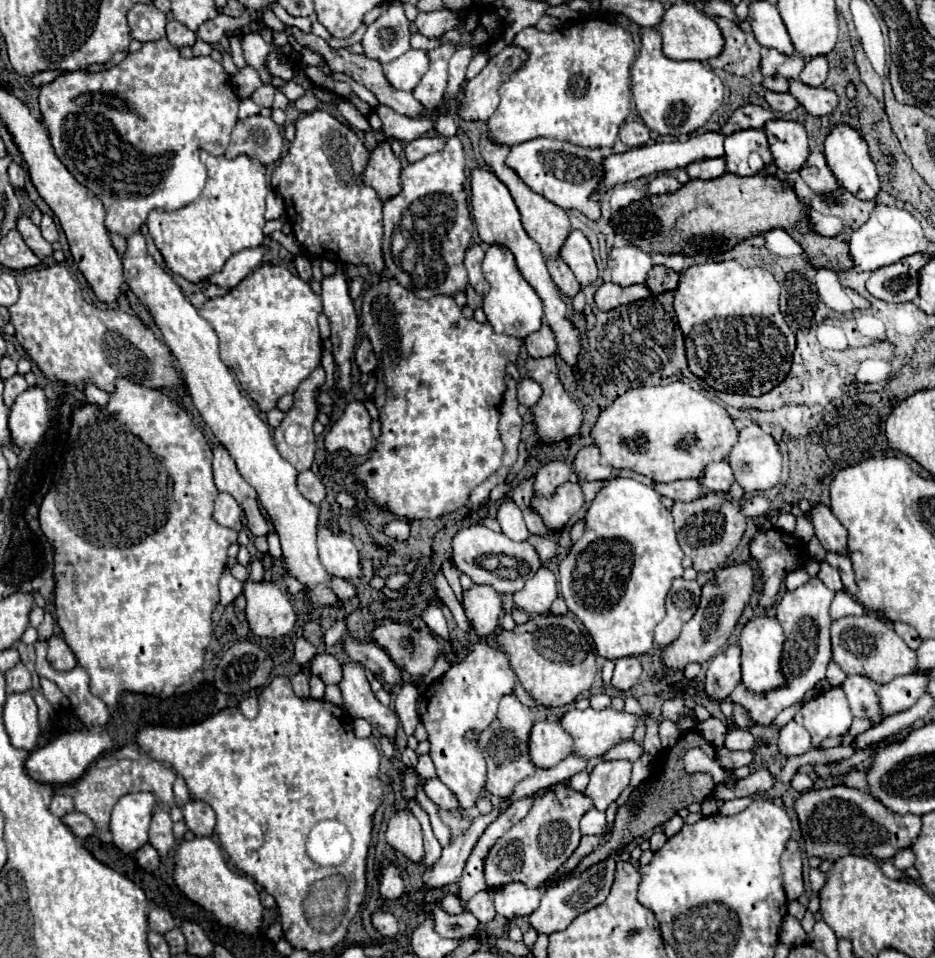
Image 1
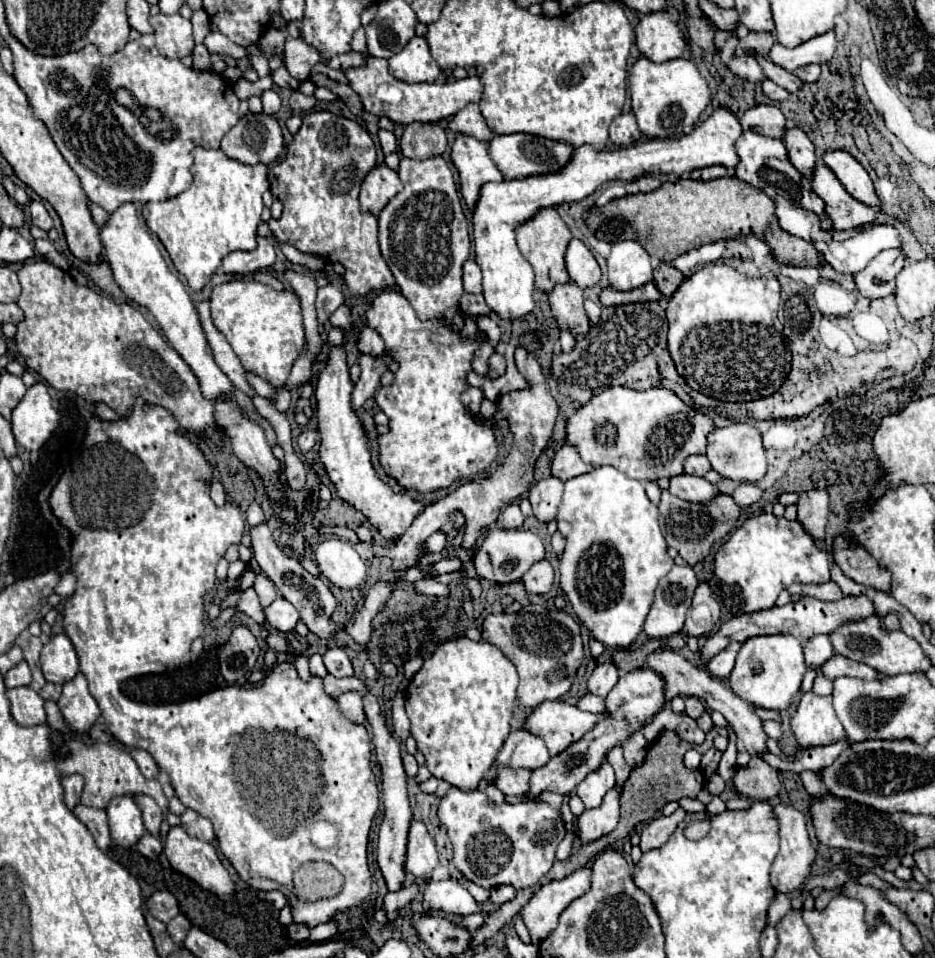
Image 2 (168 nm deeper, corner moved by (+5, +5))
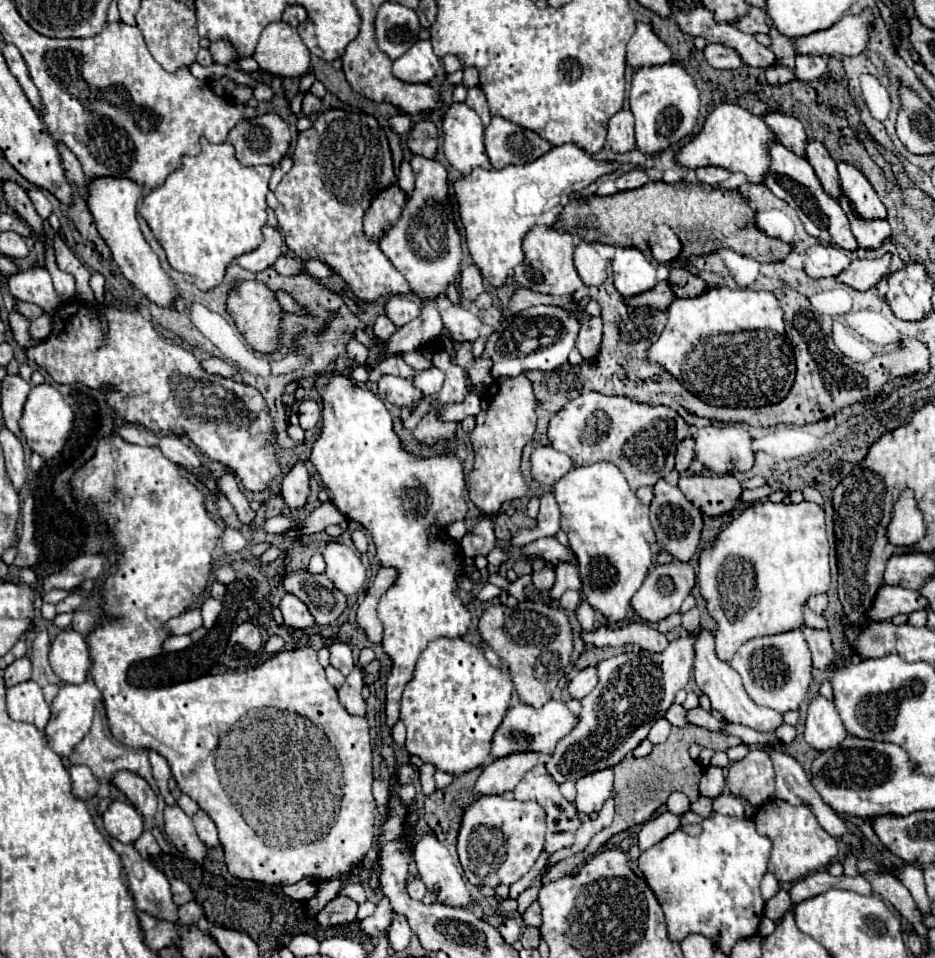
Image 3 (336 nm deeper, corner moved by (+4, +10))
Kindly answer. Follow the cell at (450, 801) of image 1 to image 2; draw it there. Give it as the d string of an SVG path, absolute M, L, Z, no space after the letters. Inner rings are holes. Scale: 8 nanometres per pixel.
M451 786L439 804L439 820L449 832L449 840L453 844L453 864L463 872L463 876L483 888L493 888L501 884L513 884L517 890L537 884L553 866L555 852L561 840L565 838L565 824L561 818L561 810L551 808L547 802L539 800L523 800L519 804L493 804L487 802L485 792L471 790L463 792Z

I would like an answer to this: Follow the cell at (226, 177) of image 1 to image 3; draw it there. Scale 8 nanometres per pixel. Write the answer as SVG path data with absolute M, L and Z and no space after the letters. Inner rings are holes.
M204 137L200 139L202 151L196 157L182 157L180 169L168 175L168 181L162 187L152 189L138 207L138 213L146 219L158 243L164 247L168 263L180 271L194 277L196 287L200 291L210 291L218 287L224 279L226 267L240 255L254 251L262 243L262 227L266 223L266 193L268 181L272 175L270 165L244 167L234 157L234 149L230 143L208 143Z

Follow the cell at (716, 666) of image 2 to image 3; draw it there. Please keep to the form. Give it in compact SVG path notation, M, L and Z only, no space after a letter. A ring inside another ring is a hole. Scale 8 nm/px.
M802 501L798 505L790 503L790 505L784 505L784 503L754 503L750 505L748 509L744 509L738 517L732 519L732 523L728 523L720 535L716 537L716 541L712 543L710 549L704 549L700 553L700 559L698 559L698 585L700 585L700 593L706 601L706 609L710 613L710 617L718 623L718 631L716 631L716 653L720 659L724 661L730 661L732 655L736 653L736 649L746 643L748 639L752 637L762 637L762 635L776 635L776 633L784 633L784 631L792 631L792 629L798 629L804 625L804 605L806 601L812 597L812 595L820 595L820 593L826 593L828 591L828 585L830 585L830 565L828 565L828 539L826 539L826 527L824 527L824 509L816 503L810 503L810 501ZM752 567L754 567L754 573L756 573L756 601L752 601Z

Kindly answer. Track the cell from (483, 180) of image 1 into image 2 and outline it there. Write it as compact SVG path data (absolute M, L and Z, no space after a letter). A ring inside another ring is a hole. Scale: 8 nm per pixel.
M459 134L451 146L451 160L459 170L461 194L469 206L475 210L475 202L479 202L479 190L487 182L503 182L503 174L491 160L487 146L473 136Z

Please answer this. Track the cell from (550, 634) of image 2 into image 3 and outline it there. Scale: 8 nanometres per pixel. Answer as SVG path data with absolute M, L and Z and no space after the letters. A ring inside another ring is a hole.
M522 601L514 609L506 605L490 605L478 623L482 641L504 661L504 665L510 669L512 683L516 687L516 693L522 703L530 707L542 707L546 701L552 699L552 691L556 689L562 675L566 675L566 667L570 663L572 655L572 629L568 623L568 617L564 611L550 607L544 601Z

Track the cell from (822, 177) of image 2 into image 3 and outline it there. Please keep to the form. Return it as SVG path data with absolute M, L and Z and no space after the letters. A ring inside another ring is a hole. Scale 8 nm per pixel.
M844 195L840 197L840 207L846 211L846 215L850 219L852 233L854 233L854 237L856 237L856 241L858 241L858 245L862 249L878 249L878 247L882 247L892 237L892 229L890 229L886 219L866 221L866 219L858 217L854 213L850 201Z

